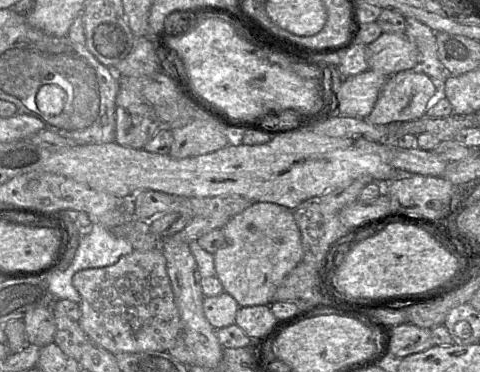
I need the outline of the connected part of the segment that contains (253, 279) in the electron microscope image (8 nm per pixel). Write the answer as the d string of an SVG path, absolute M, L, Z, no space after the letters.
M255 202L222 228L224 244L214 254L216 277L240 307L270 305L282 280L303 260L301 234L293 211L271 202Z

